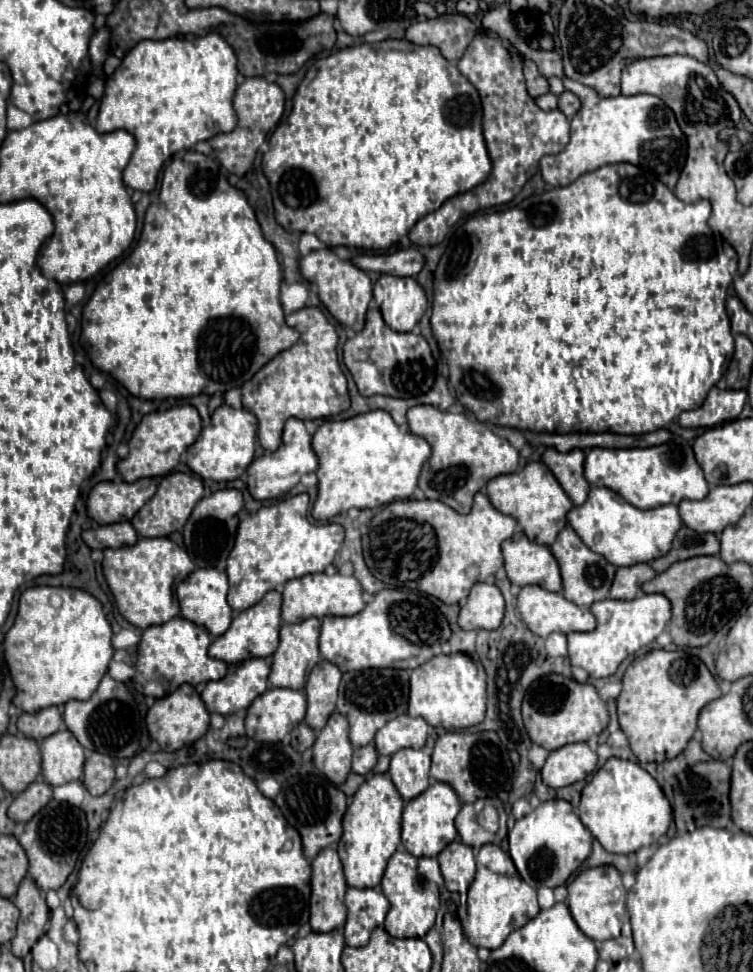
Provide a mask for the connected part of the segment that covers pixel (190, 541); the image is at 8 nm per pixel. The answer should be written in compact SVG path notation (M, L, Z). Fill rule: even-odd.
M219 490L203 500L193 508L185 528L183 528L183 544L189 554L189 558L195 562L197 568L215 568L215 570L225 570L225 560L233 548L235 542L235 532L239 518L237 514L243 508L243 496L239 490Z

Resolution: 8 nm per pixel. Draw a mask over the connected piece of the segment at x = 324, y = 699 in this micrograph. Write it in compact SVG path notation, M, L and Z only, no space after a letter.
M319 660L315 668L309 672L305 684L305 696L307 696L305 724L309 724L313 730L321 730L329 714L335 710L339 682L341 682L341 670L327 660Z

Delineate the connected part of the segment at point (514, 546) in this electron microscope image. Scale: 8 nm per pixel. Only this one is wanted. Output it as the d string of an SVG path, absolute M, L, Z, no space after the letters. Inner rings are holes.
M517 530L507 542L503 542L501 552L511 584L537 584L551 592L559 592L563 588L559 566L551 550L547 546L531 542L521 530Z

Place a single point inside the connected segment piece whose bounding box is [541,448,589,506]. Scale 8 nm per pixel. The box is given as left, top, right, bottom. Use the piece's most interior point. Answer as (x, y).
(568, 468)

